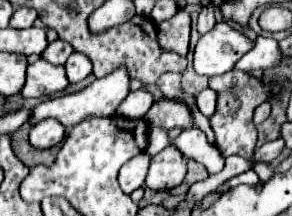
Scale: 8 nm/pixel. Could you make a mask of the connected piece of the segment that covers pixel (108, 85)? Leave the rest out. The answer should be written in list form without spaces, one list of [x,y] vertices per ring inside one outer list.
[[[118,67],[116,71],[112,71],[110,75],[102,77],[102,79],[96,79],[94,83],[90,83],[86,89],[78,91],[78,93],[70,93],[70,95],[62,95],[62,97],[56,97],[56,99],[48,99],[40,105],[36,105],[32,109],[32,121],[38,123],[42,119],[48,119],[48,117],[54,117],[58,119],[66,131],[70,131],[76,123],[84,121],[84,119],[90,119],[90,117],[108,117],[108,115],[114,115],[118,105],[128,97],[130,93],[130,75],[128,75],[128,69],[126,67]]]

